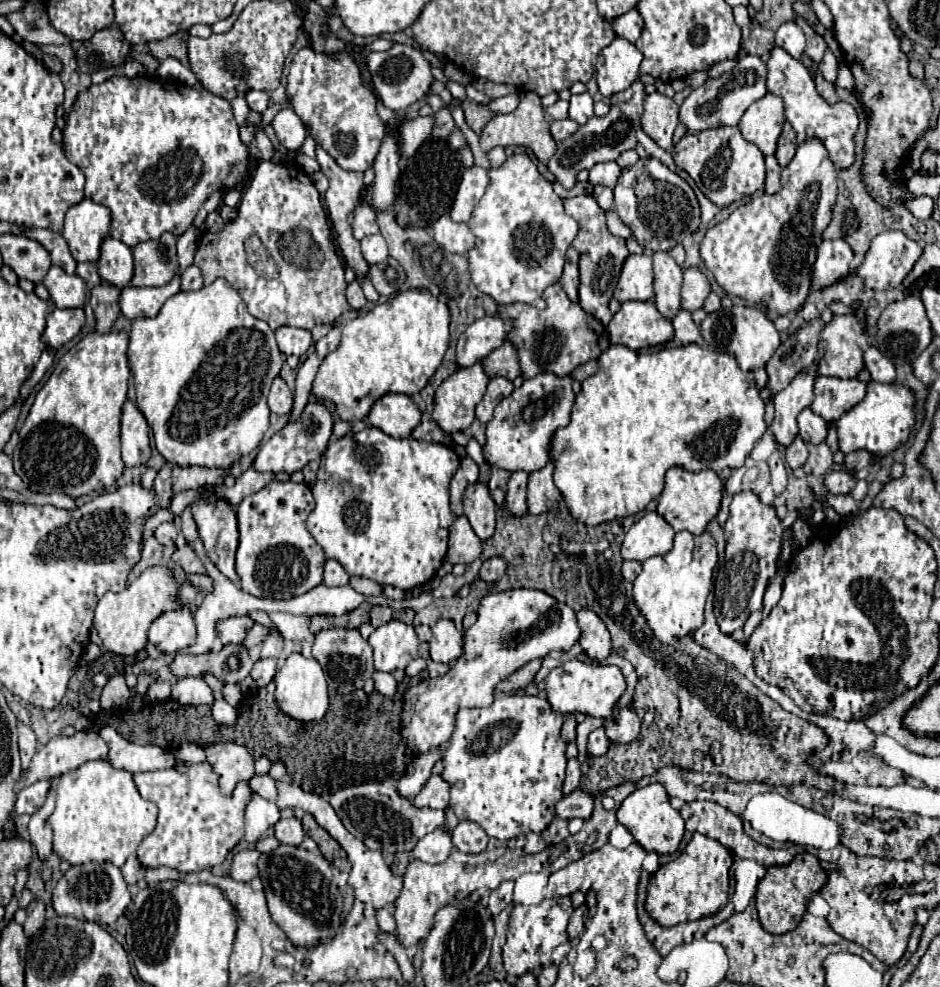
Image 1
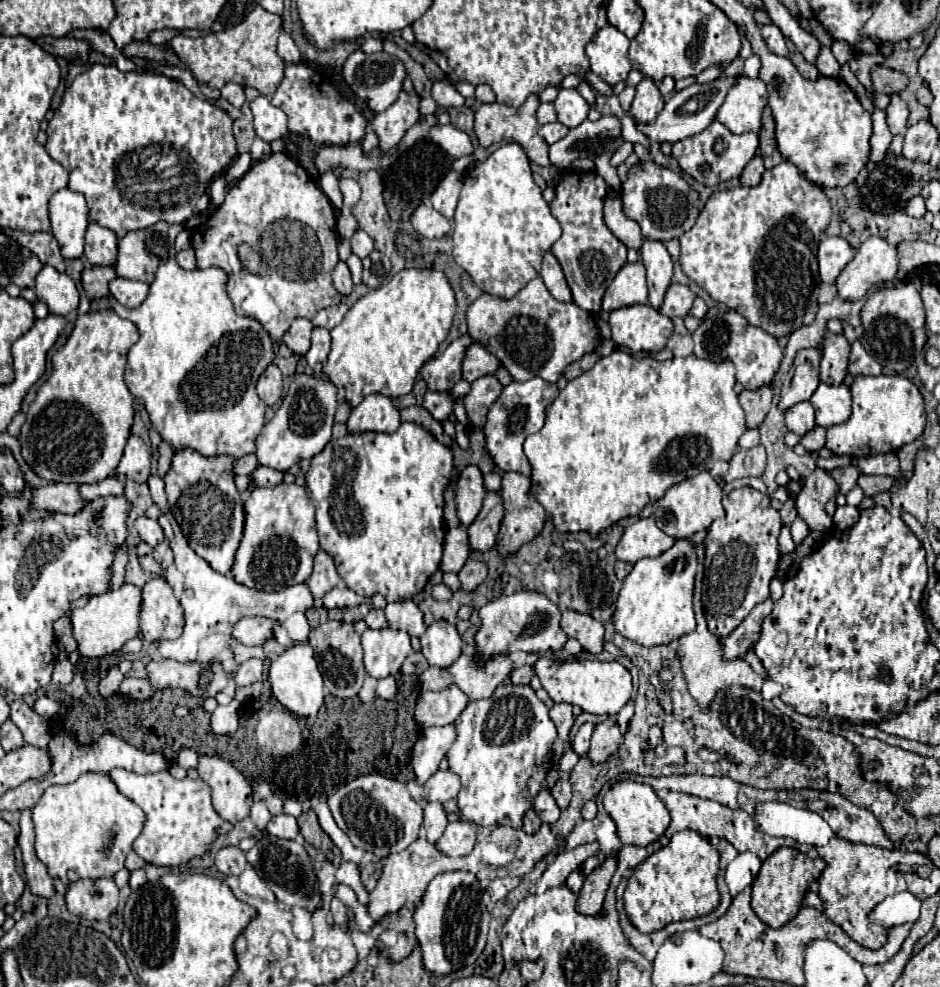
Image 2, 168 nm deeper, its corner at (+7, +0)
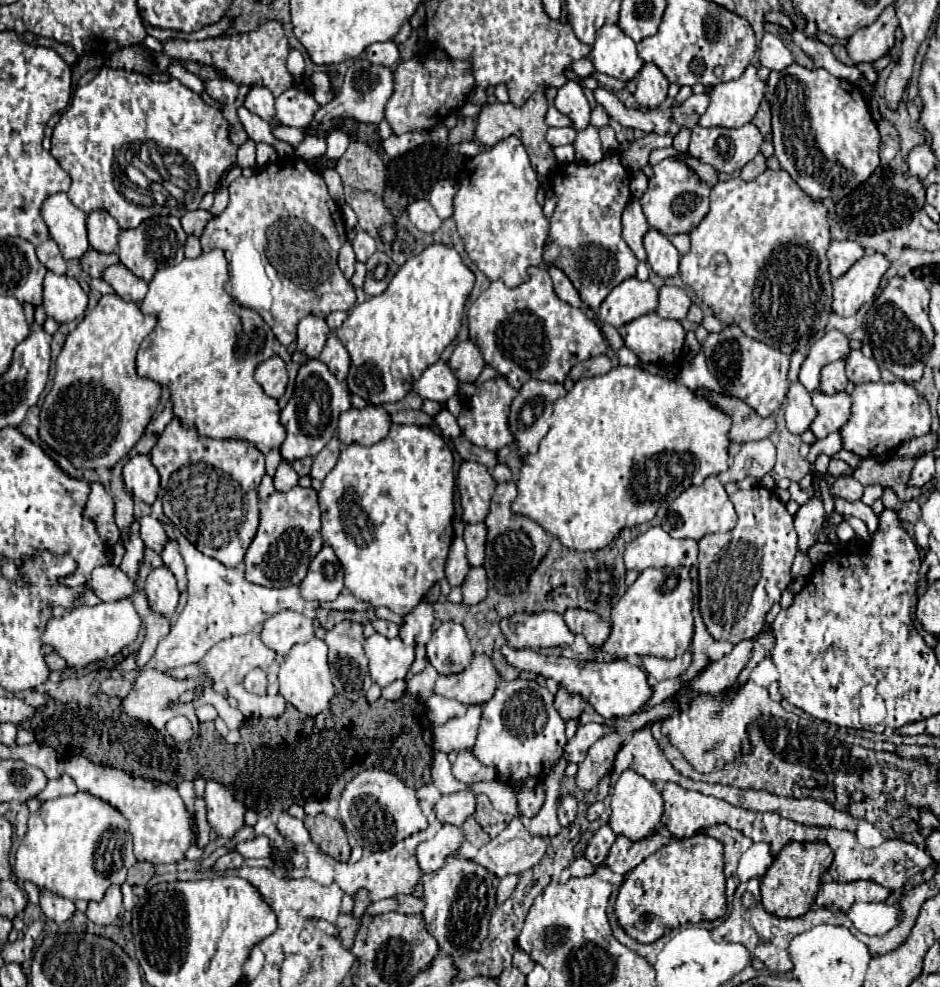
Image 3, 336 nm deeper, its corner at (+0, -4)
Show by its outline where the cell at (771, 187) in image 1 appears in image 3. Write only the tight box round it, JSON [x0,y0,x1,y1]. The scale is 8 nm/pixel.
[741,153,767,181]

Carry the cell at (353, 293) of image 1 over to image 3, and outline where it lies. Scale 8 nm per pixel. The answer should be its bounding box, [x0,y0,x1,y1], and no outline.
[339,241,355,279]

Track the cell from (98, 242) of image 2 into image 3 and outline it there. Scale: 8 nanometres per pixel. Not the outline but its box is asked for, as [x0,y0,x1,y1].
[87,211,121,253]

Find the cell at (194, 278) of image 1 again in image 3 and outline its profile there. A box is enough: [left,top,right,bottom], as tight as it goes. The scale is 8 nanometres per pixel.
[185,237,201,259]

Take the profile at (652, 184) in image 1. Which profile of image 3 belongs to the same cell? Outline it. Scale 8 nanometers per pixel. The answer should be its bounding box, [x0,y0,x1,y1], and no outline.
[641,159,709,237]

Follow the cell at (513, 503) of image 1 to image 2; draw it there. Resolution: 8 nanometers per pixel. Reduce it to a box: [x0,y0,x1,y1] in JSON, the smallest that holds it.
[466,493,504,553]

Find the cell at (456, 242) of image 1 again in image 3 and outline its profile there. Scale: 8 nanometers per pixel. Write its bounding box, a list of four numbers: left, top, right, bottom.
[407,201,443,233]

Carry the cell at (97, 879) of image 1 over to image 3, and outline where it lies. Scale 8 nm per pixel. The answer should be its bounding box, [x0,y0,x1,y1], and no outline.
[85,885,123,925]

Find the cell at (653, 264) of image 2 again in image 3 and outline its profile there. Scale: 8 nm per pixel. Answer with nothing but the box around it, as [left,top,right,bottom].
[643,229,679,279]

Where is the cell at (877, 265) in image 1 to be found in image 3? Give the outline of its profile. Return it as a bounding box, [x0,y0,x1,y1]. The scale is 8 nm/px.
[833,253,889,317]

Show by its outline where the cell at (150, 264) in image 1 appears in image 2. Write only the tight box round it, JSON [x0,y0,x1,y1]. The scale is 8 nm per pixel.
[114,221,180,283]

